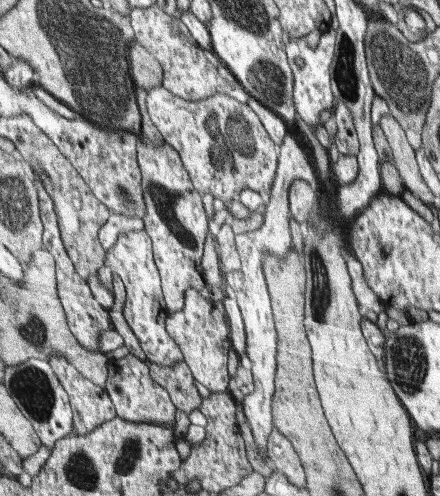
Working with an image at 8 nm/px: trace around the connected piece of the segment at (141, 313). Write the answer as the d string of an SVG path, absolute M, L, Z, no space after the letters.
M146 230L120 232L115 245L106 252L107 261L104 267L98 269L100 282L114 293L112 274L120 276L127 293L124 301L123 315L128 326L138 338L141 348L146 354L146 361L156 362L158 365L172 366L178 360L184 361L181 347L170 337L165 329L166 312L164 295L161 289L161 274L157 268L156 256L153 250L153 241Z

